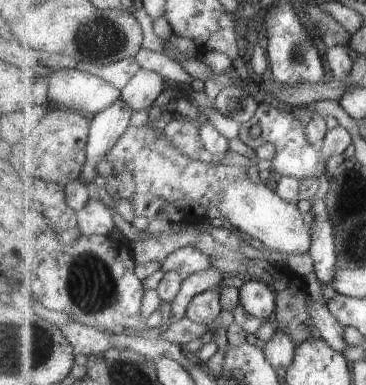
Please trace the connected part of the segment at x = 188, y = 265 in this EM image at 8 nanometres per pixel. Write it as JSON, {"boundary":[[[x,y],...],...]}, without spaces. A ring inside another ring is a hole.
{"boundary":[[[193,246],[174,251],[161,265],[165,273],[172,271],[181,272],[186,278],[198,271],[208,270],[213,267],[211,257],[202,253]]]}

